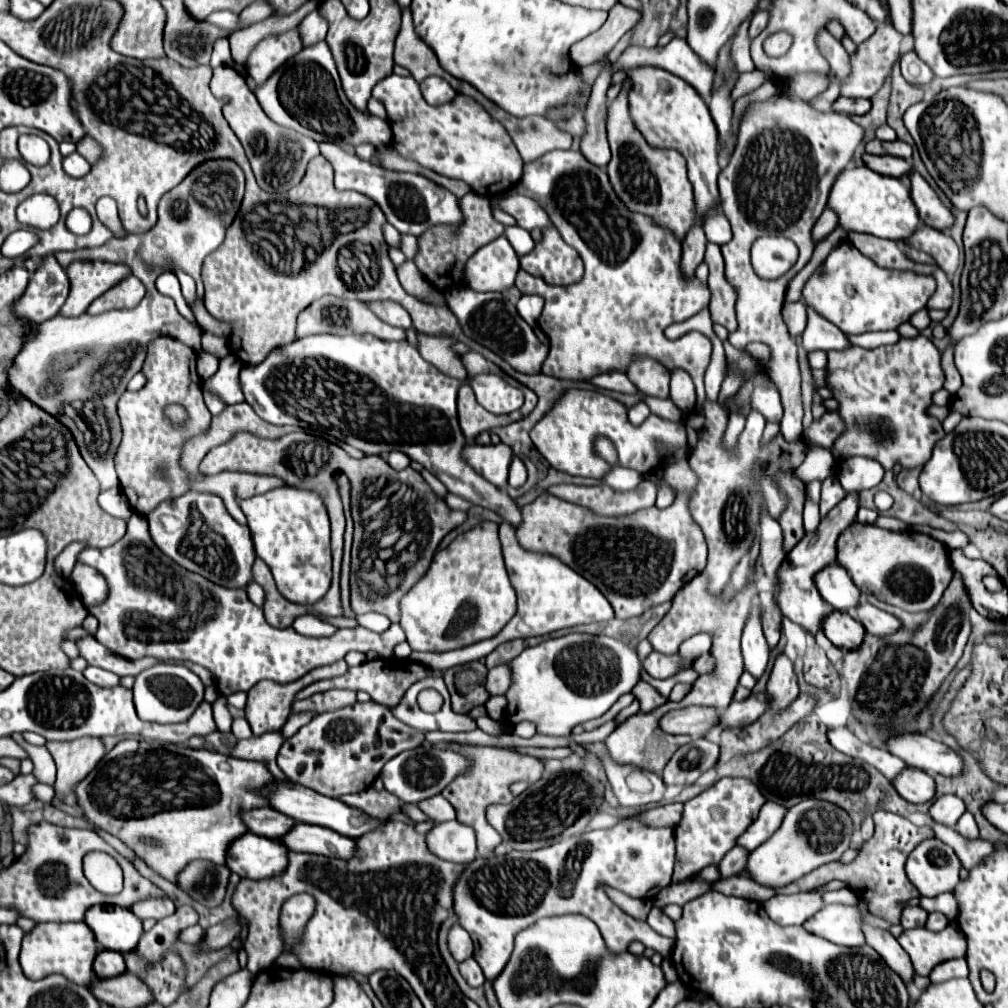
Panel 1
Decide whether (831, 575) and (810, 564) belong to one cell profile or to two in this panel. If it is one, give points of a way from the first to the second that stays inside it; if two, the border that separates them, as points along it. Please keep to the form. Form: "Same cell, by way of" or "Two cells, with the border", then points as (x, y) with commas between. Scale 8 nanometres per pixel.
Two cells, with the border (833, 565), (826, 566), (824, 570), (820, 570), (820, 573), (816, 574), (814, 578), (816, 586), (820, 591), (820, 596), (832, 606), (833, 610)

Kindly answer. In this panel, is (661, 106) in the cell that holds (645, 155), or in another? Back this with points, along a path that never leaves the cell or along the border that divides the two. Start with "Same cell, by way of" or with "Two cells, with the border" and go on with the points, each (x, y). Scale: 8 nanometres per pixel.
Two cells, with the border (631, 81), (631, 90), (628, 92), (629, 115), (632, 117), (636, 128), (644, 135), (649, 145), (659, 149), (677, 150), (684, 156), (685, 161)

